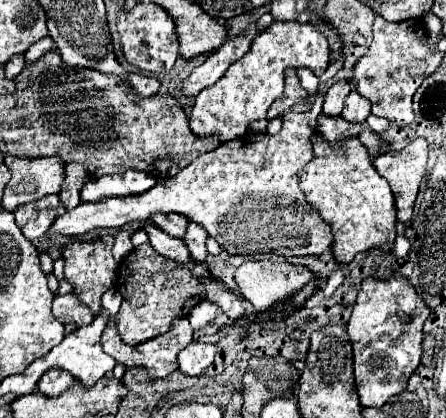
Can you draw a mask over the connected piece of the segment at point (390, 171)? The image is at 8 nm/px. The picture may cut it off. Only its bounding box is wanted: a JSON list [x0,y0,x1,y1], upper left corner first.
[373,137,427,223]

